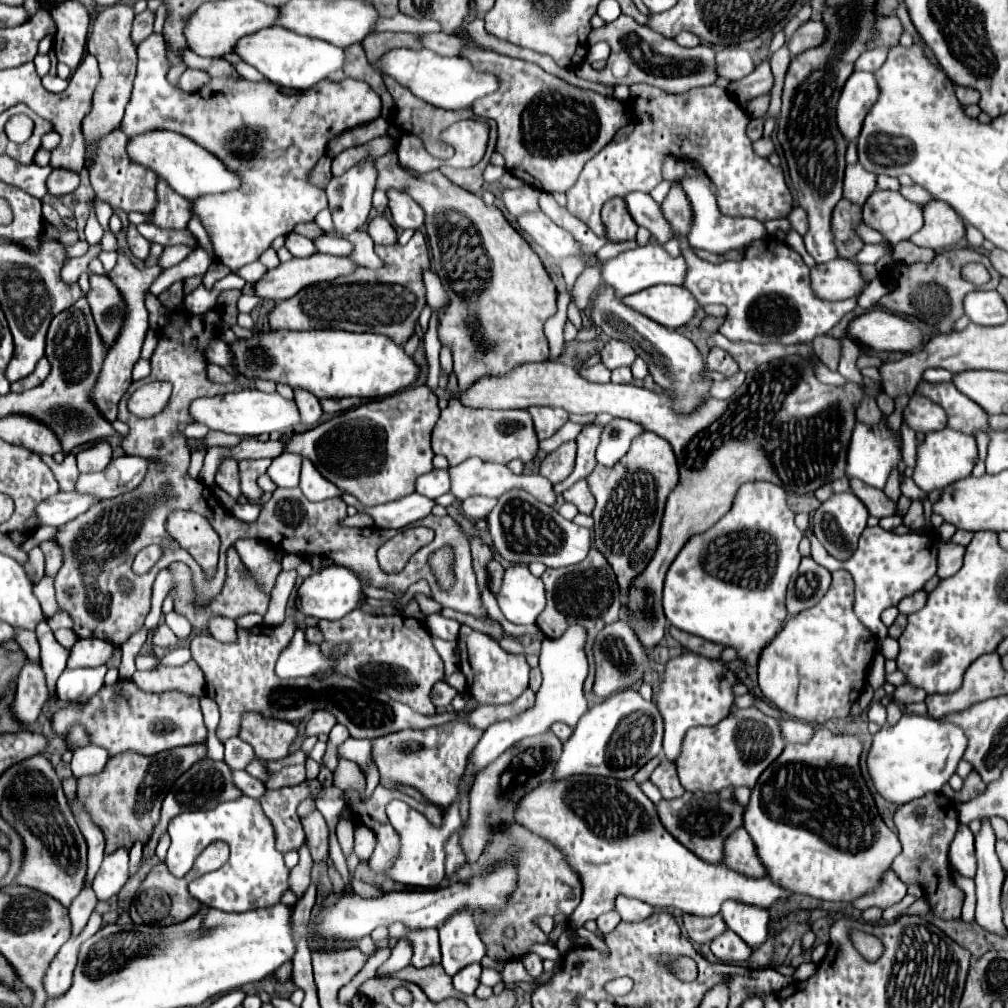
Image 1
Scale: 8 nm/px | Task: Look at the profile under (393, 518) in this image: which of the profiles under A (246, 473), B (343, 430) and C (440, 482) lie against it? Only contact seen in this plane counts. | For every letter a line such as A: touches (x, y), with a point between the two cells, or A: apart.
A: apart
B: touches (375, 505)
C: touches (425, 495)

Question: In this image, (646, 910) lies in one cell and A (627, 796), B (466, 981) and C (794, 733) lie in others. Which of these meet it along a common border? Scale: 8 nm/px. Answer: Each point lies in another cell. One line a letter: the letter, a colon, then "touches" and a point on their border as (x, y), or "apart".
A: touches (633, 898)
B: apart
C: apart

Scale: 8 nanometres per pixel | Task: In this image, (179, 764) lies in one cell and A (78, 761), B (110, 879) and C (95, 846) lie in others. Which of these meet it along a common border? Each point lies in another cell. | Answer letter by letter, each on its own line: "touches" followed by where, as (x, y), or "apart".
A: touches (95, 773)
B: touches (117, 849)
C: touches (94, 823)

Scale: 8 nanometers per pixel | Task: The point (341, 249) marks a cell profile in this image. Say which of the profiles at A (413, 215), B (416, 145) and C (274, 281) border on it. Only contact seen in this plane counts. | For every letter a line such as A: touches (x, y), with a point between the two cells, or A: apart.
A: apart
B: apart
C: touches (330, 254)

